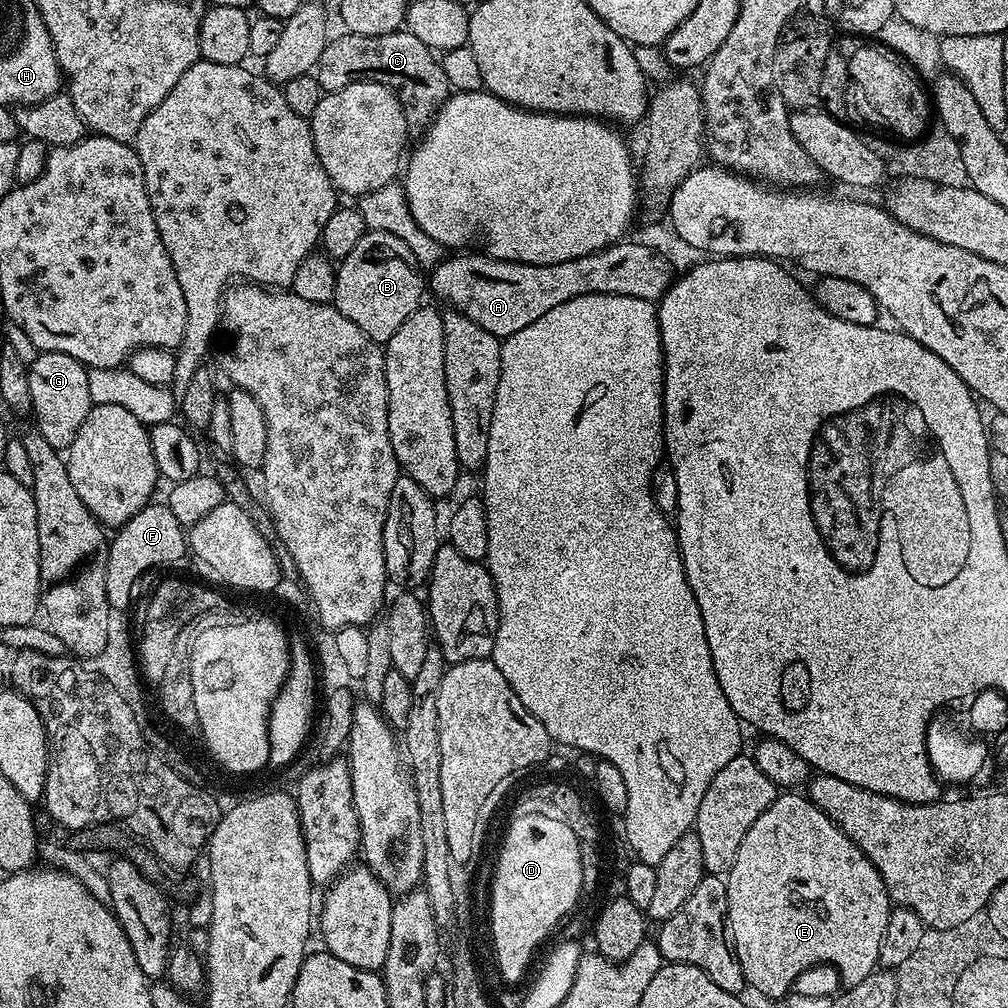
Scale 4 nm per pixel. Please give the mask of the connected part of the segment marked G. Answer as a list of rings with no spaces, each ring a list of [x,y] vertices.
[[[40,352],[37,357],[36,361],[31,361],[27,365],[30,402],[32,403],[30,416],[31,419],[36,419],[35,431],[40,432],[42,438],[46,438],[46,442],[50,442],[50,446],[54,446],[58,450],[67,450],[74,442],[74,434],[78,434],[82,422],[86,422],[86,414],[90,414],[90,410],[94,407],[92,386],[88,383],[88,369],[83,364],[79,364],[74,358],[70,358],[70,354]]]

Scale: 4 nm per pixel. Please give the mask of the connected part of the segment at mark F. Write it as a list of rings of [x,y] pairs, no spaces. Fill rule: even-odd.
[[[149,502],[138,514],[126,521],[121,528],[115,529],[108,545],[106,558],[106,598],[110,608],[129,607],[132,600],[132,587],[139,582],[140,576],[151,568],[160,568],[163,564],[176,564],[189,551],[186,529],[170,514],[167,503]],[[116,536],[116,537],[114,537]]]

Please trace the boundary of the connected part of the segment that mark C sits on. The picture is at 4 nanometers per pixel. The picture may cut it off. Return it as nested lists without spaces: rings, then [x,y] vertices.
[[[407,30],[382,34],[381,36],[343,35],[337,40],[336,37],[329,39],[328,44],[322,50],[322,58],[318,58],[314,75],[320,83],[321,89],[324,92],[333,92],[350,86],[356,80],[373,80],[395,92],[409,125],[427,126],[431,124],[433,116],[436,115],[436,112],[444,105],[445,100],[450,95],[450,87],[446,74],[443,73],[443,66],[434,55],[433,50],[423,45],[414,34]]]

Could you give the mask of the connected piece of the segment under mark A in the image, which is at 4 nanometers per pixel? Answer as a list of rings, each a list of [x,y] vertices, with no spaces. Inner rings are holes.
[[[631,238],[611,244],[609,248],[582,254],[578,258],[570,258],[557,264],[523,264],[483,254],[452,254],[433,267],[430,274],[431,295],[433,292],[438,299],[445,300],[444,304],[449,309],[457,310],[466,318],[470,318],[471,322],[476,322],[478,326],[499,338],[507,338],[518,334],[518,330],[526,330],[530,322],[538,322],[538,318],[542,318],[542,314],[550,314],[554,306],[562,306],[579,296],[610,294],[659,301],[674,279],[672,264],[662,253],[655,252],[648,244],[635,244]]]

